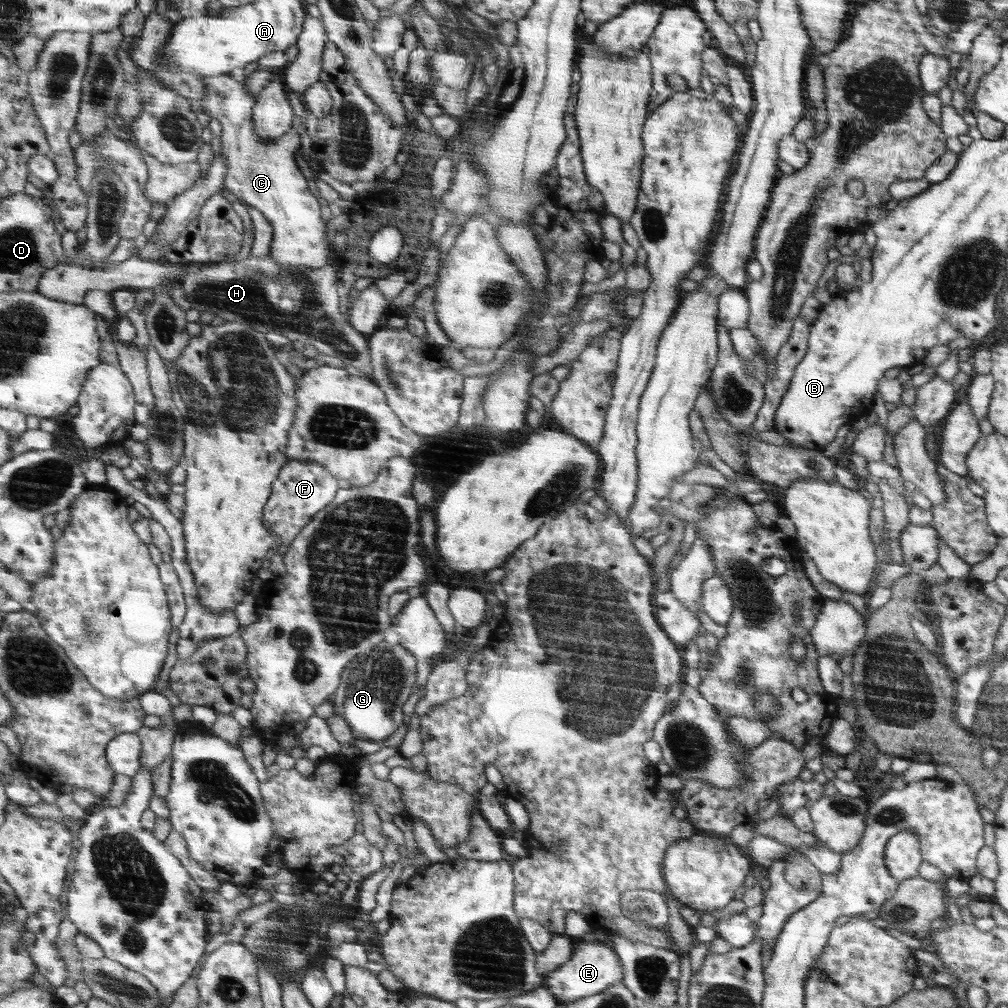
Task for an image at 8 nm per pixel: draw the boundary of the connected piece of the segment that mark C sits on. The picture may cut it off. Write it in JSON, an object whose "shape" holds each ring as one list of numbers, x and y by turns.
{"shape":[[232,74,206,77,206,95,198,109,203,110,223,126,223,148,230,173,226,179,229,190,238,199,260,210,273,228,269,253,281,268,322,269,330,241,324,238,324,223,320,218,320,204,308,190,308,180,296,164,296,150,300,146,298,132,288,130,276,139,260,139,254,122,256,96,248,92,246,82]]}

